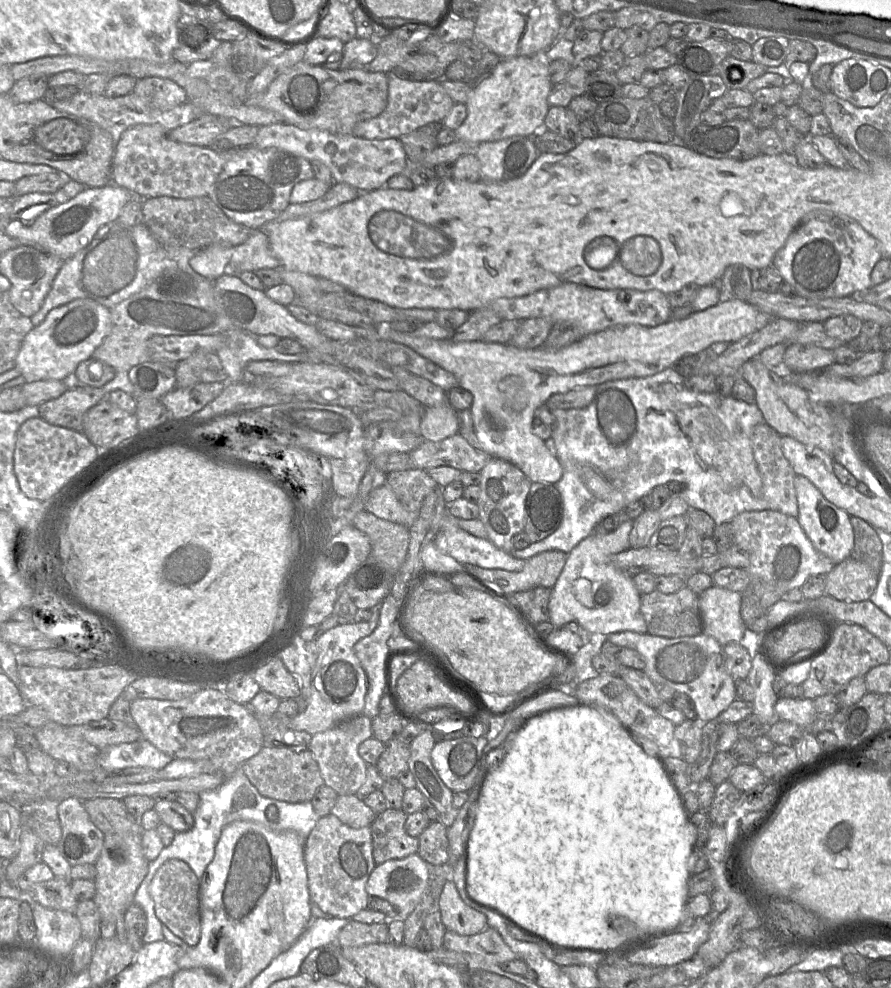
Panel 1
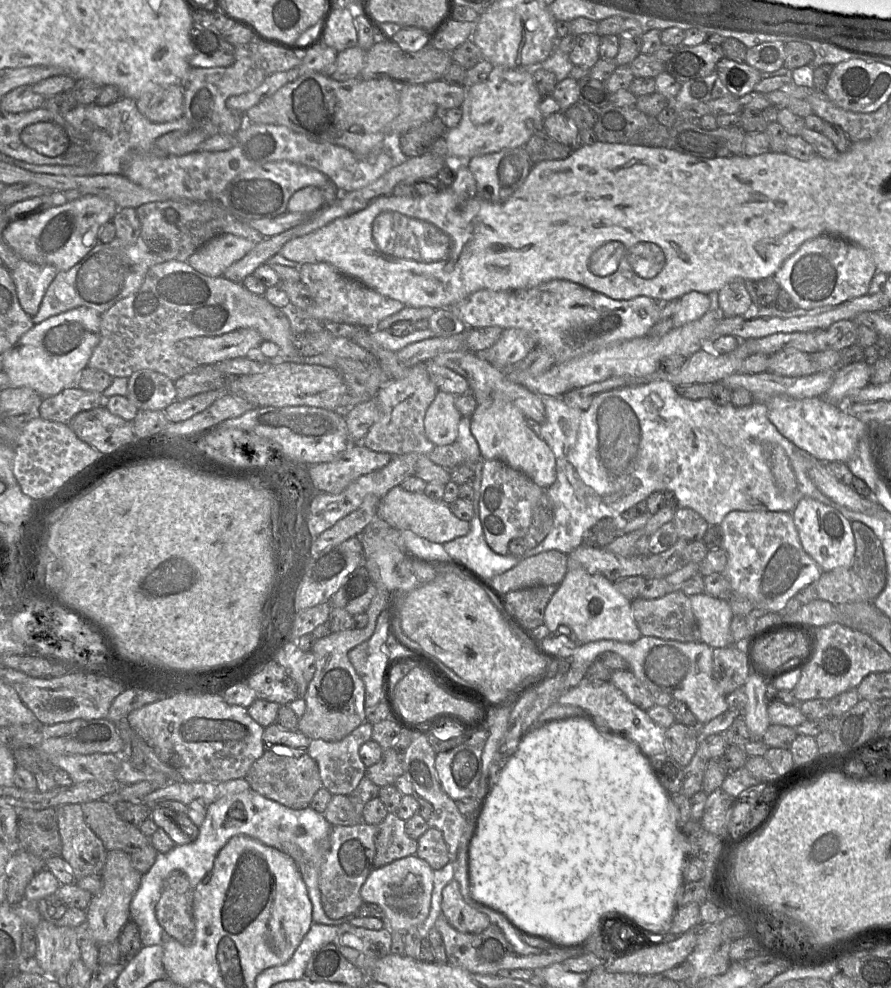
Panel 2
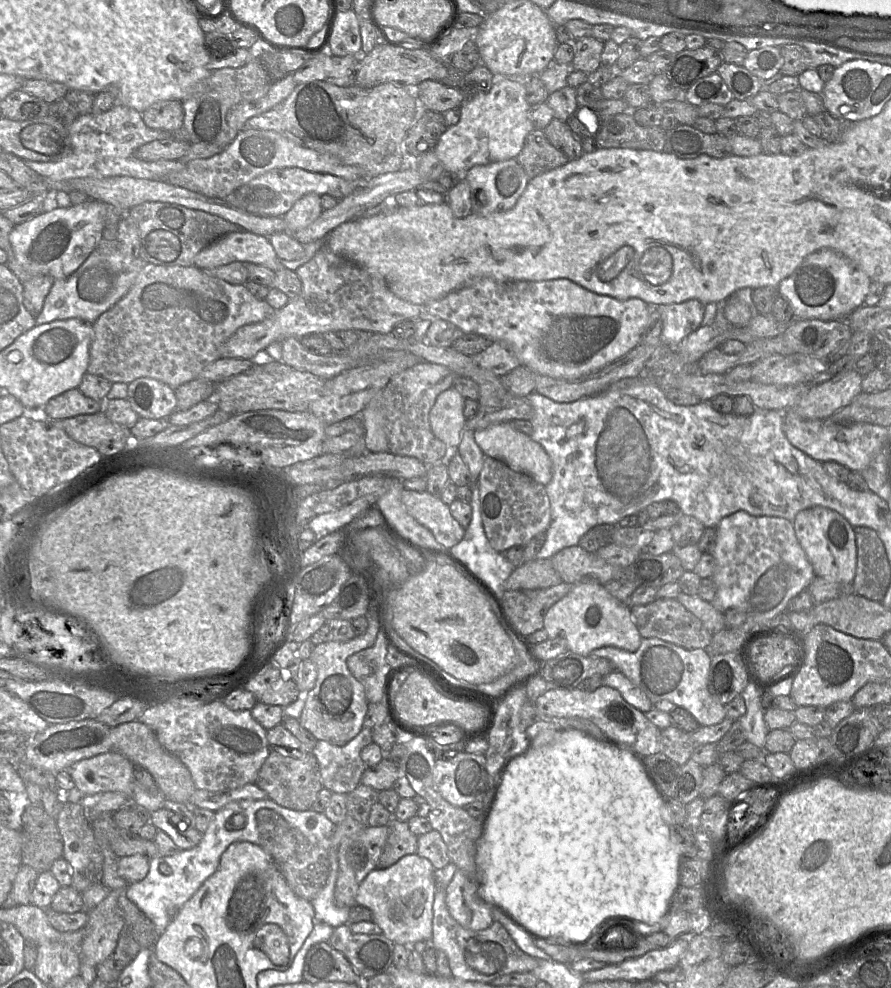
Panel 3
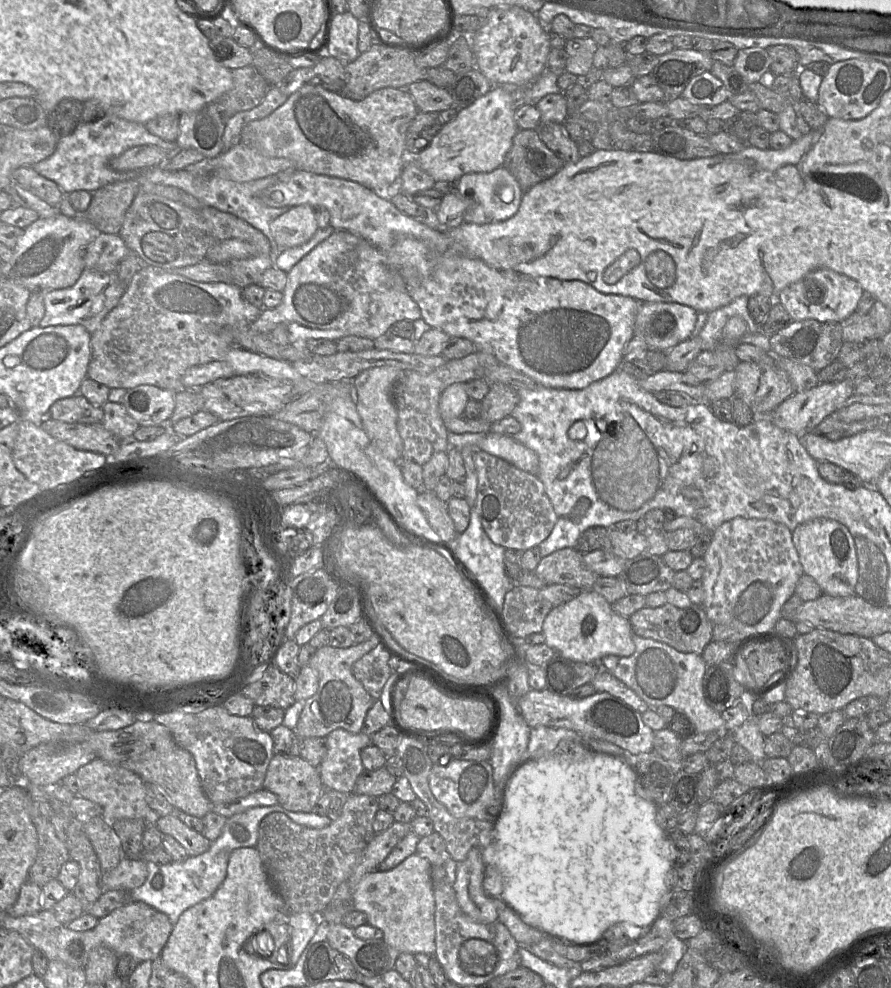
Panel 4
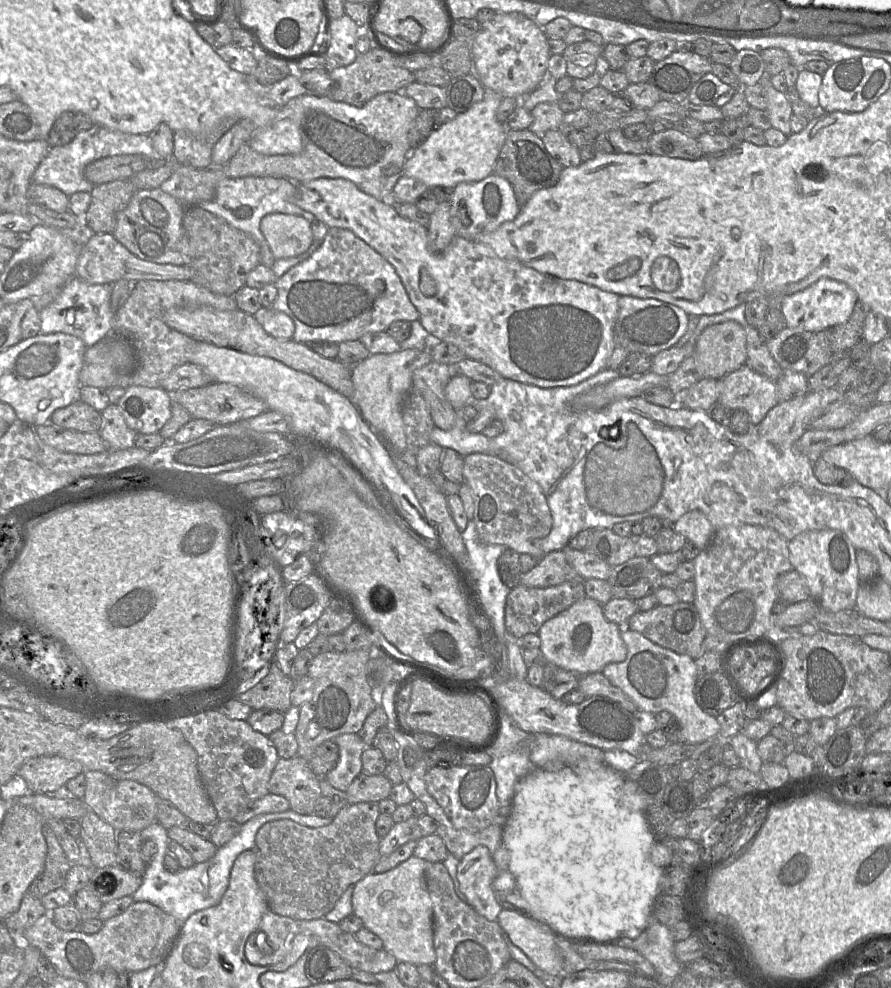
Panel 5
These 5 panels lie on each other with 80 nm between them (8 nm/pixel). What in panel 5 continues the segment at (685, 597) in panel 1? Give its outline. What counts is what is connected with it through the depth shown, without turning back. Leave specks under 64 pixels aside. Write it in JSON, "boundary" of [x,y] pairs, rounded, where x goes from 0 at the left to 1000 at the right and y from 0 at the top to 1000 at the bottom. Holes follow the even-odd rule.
{"boundary":[[[765,608],[755,612],[740,611],[726,618],[715,618],[706,626],[703,633],[735,652],[778,667],[786,664],[787,653],[793,644],[780,612]]]}

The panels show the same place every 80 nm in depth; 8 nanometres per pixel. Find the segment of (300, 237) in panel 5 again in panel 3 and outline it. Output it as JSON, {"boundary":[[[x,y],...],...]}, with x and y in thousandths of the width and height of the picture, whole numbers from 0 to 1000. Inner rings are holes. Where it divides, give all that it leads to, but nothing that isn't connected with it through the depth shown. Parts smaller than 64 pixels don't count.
{"boundary":[[[346,195],[333,202],[318,219],[321,235],[329,236],[350,227],[363,214],[360,199],[354,195]]]}

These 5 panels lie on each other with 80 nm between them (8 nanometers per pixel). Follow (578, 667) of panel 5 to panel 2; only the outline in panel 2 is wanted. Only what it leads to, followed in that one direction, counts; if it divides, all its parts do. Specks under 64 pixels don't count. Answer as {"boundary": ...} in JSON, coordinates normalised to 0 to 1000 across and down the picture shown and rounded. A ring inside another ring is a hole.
{"boundary":[[[653,573],[635,579],[613,613],[611,633],[618,641],[629,634],[639,635],[650,652],[677,647],[710,651],[721,645],[710,624],[709,609],[692,597],[687,588],[676,582],[662,581]]]}

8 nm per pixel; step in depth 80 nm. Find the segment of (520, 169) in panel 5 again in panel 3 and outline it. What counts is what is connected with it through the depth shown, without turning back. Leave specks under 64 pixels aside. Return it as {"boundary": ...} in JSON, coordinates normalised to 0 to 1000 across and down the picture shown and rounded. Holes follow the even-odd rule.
{"boundary":[[[598,132],[590,139],[587,150],[579,159],[594,181],[637,165],[637,159],[623,150],[608,132]]]}

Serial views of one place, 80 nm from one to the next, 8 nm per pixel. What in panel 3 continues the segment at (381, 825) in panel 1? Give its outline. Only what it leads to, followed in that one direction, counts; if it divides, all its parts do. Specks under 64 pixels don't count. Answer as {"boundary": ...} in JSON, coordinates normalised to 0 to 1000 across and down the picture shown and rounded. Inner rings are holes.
{"boundary":[[[440,827],[434,837],[437,844],[431,860],[423,872],[422,879],[424,880],[435,879],[452,866],[468,862],[468,846],[461,842],[457,832]]]}

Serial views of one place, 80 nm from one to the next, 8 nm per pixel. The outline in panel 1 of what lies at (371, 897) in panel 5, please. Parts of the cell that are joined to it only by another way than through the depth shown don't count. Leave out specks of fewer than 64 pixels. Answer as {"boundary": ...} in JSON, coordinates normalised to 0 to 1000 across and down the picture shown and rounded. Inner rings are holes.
{"boundary":[[[466,863],[451,869],[435,870],[422,876],[411,894],[414,907],[434,911],[446,922],[449,931],[455,932],[473,913],[481,898],[483,876]]]}

